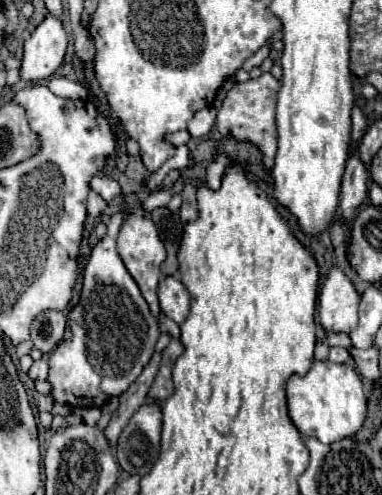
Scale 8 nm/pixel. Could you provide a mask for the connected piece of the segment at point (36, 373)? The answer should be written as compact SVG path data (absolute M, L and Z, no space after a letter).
M40 359L40 361L34 361L34 365L30 367L30 371L28 371L28 377L30 379L46 379L48 377L48 365L46 365L46 361L44 359Z

